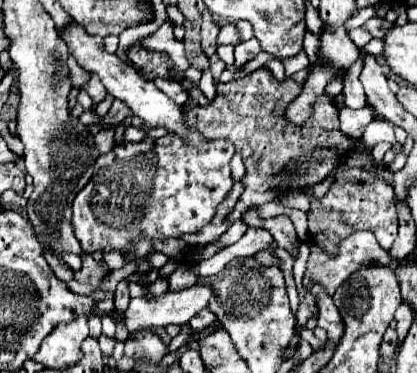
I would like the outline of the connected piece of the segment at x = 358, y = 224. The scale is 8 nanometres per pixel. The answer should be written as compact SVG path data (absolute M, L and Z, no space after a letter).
M346 169L336 173L334 183L322 199L314 199L308 211L308 233L316 245L324 247L330 255L336 255L338 243L358 231L368 229L376 235L378 243L388 249L398 235L398 219L394 207L394 189L386 181L370 175L364 169Z

